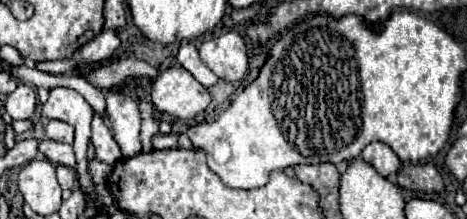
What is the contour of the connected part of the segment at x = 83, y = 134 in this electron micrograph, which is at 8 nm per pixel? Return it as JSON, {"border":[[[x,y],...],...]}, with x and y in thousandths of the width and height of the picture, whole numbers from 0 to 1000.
{"border":[[[111,402],[103,457],[90,475],[90,530],[103,548],[133,548],[158,575],[163,630],[158,676],[180,685],[193,639],[193,548],[201,502],[193,475],[154,402]]]}

